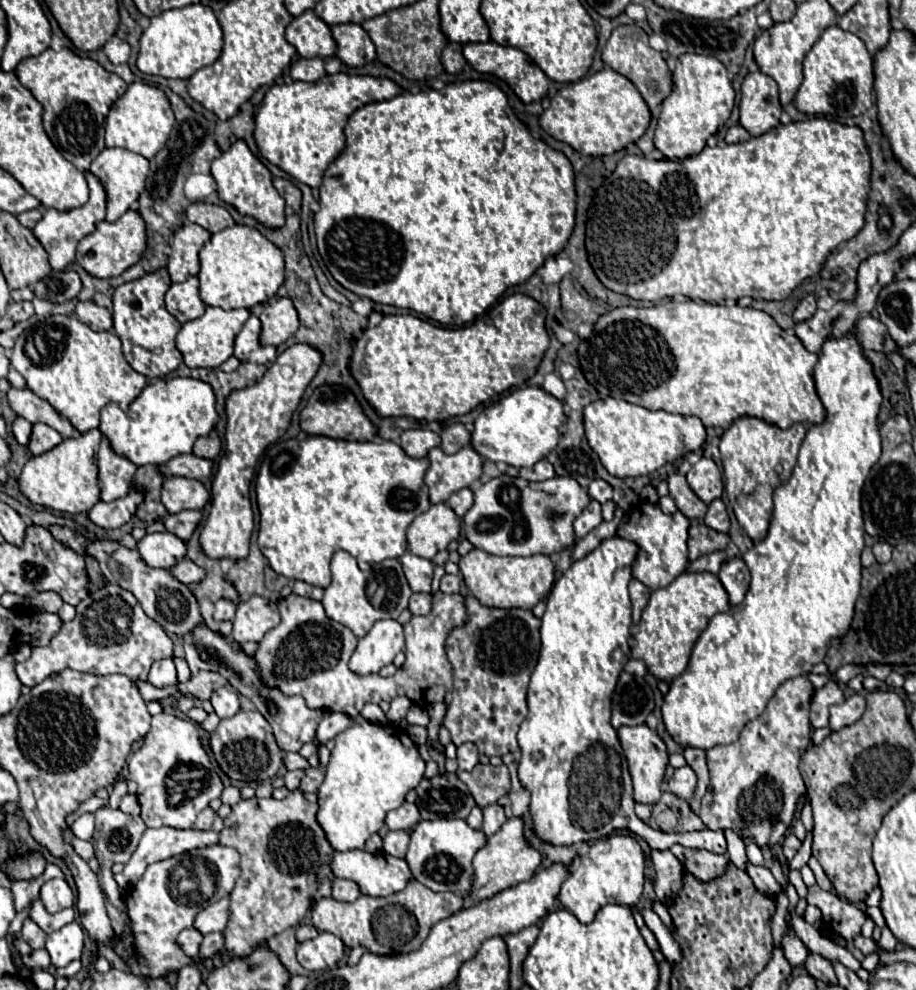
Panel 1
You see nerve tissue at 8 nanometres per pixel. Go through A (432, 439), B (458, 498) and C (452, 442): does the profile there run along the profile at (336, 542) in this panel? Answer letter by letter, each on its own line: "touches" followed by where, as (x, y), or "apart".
A: touches (408, 454)
B: apart
C: apart

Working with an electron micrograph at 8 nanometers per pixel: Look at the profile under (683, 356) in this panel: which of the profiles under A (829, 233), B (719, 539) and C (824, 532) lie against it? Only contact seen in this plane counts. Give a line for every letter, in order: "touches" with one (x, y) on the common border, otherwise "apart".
A: touches (710, 302)
B: apart
C: touches (817, 394)

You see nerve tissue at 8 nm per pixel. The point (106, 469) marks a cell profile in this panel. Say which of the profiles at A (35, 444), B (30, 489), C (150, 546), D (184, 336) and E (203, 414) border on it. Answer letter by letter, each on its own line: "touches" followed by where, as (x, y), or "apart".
A: apart
B: touches (97, 469)
C: apart
D: apart
E: touches (119, 453)

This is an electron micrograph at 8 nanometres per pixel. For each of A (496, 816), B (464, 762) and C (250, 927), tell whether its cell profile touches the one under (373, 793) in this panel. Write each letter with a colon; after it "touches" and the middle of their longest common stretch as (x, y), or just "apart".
A: apart
B: apart
C: touches (323, 829)

